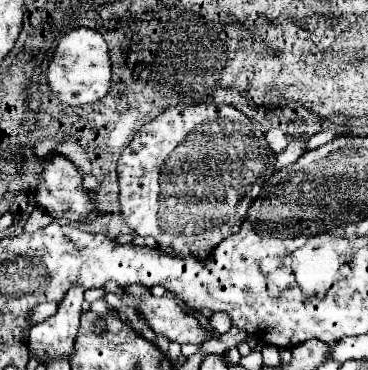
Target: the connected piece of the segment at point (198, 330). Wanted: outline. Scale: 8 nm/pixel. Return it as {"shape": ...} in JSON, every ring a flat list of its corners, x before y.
{"shape":[[126,286,124,292,130,296,138,296,142,300,138,310,156,334,164,334,178,344,198,346,212,338,212,332,204,328,196,316,180,308,180,304,174,298,156,298,150,294,146,286]]}

